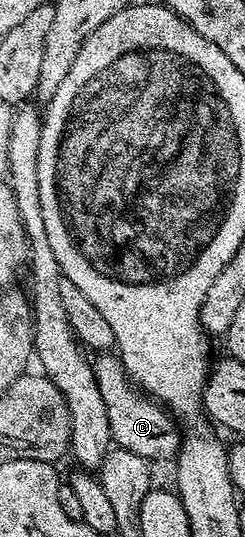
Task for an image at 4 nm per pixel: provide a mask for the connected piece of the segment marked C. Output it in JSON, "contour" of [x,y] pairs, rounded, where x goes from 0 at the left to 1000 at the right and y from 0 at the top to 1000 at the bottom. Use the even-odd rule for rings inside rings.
{"contour":[[[437,654],[384,667],[388,704],[429,743],[429,765],[445,777],[453,819],[482,834],[576,847],[604,862],[710,853],[739,827],[739,801],[710,777],[629,739],[604,739],[531,702],[502,674],[465,655]]]}

